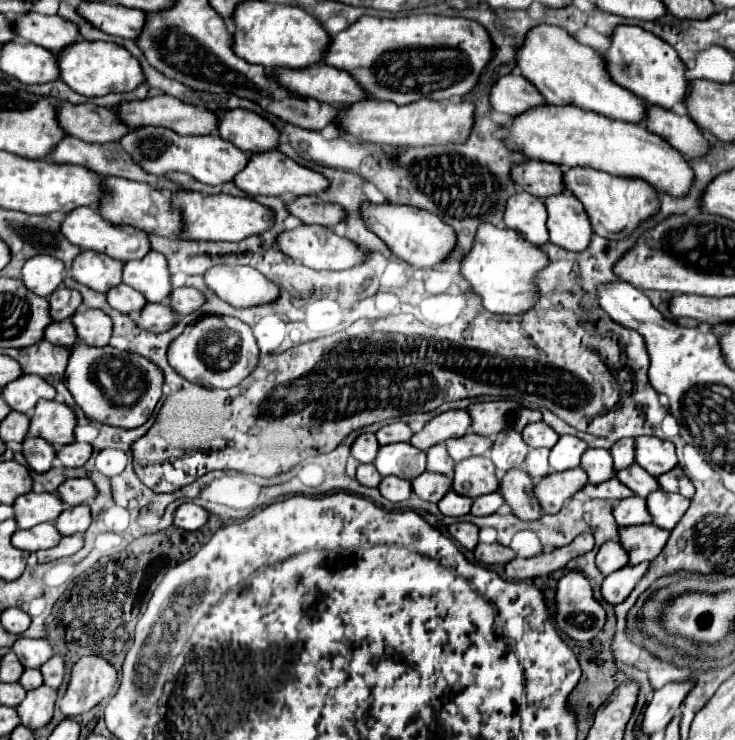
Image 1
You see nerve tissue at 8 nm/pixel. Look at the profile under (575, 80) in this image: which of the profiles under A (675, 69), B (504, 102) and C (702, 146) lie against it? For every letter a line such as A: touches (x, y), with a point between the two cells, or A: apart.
A: touches (620, 84)
B: touches (532, 84)
C: touches (646, 113)

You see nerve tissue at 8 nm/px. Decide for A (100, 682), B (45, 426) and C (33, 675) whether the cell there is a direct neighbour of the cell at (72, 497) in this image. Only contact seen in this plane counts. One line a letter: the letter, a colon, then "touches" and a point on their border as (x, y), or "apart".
A: apart
B: apart
C: apart

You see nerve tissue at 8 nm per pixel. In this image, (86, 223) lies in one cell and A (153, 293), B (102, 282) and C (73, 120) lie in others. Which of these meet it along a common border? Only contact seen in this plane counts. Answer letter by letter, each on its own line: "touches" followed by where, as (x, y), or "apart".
A: touches (136, 259)
B: touches (104, 253)
C: apart

